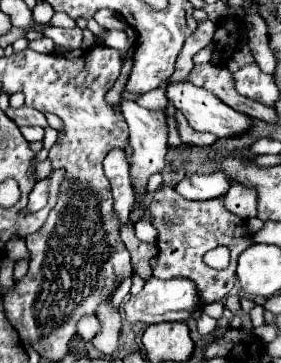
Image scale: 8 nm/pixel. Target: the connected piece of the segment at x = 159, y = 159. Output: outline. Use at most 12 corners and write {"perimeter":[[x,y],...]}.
{"perimeter":[[121,98],[129,126],[131,176],[139,192],[161,172],[167,154],[167,122]]}

